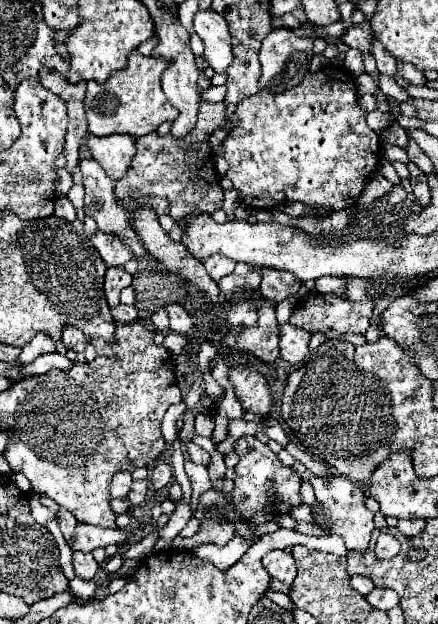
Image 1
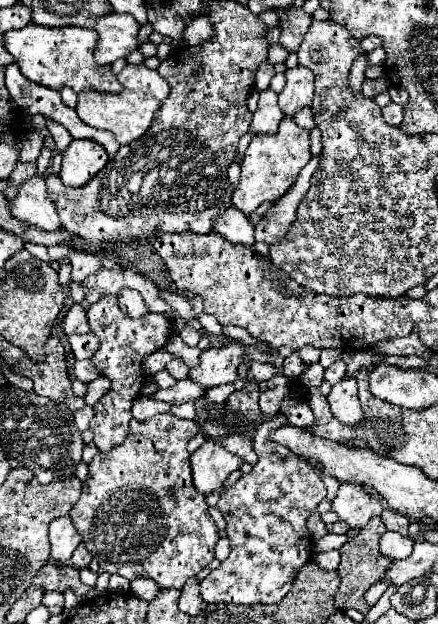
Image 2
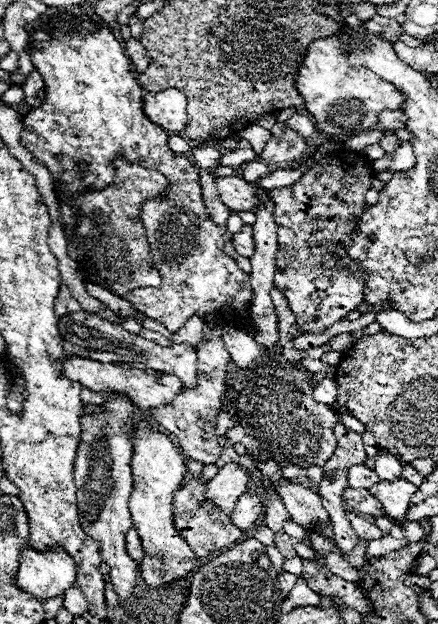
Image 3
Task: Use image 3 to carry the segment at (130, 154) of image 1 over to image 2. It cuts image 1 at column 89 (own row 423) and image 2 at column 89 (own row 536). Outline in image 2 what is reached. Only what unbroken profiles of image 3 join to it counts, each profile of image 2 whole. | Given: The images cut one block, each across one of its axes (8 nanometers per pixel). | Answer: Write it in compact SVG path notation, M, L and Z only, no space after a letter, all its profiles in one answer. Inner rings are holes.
M72 140L62 156L62 168L58 176L64 186L74 188L90 182L90 178L94 178L108 162L106 150L90 140Z

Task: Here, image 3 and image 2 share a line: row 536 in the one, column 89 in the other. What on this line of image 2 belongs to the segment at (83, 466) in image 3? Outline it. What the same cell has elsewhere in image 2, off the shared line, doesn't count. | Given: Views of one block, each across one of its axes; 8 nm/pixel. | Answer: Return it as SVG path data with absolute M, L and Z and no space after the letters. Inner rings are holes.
M126 64L126 68L120 72L120 84L122 84L120 94L100 94L94 90L80 92L76 112L80 120L86 122L88 126L110 130L116 134L116 140L120 144L128 144L140 138L148 130L156 110L160 108L162 100L168 96L168 84L158 74L158 70L150 70L144 64L138 64L138 66Z

